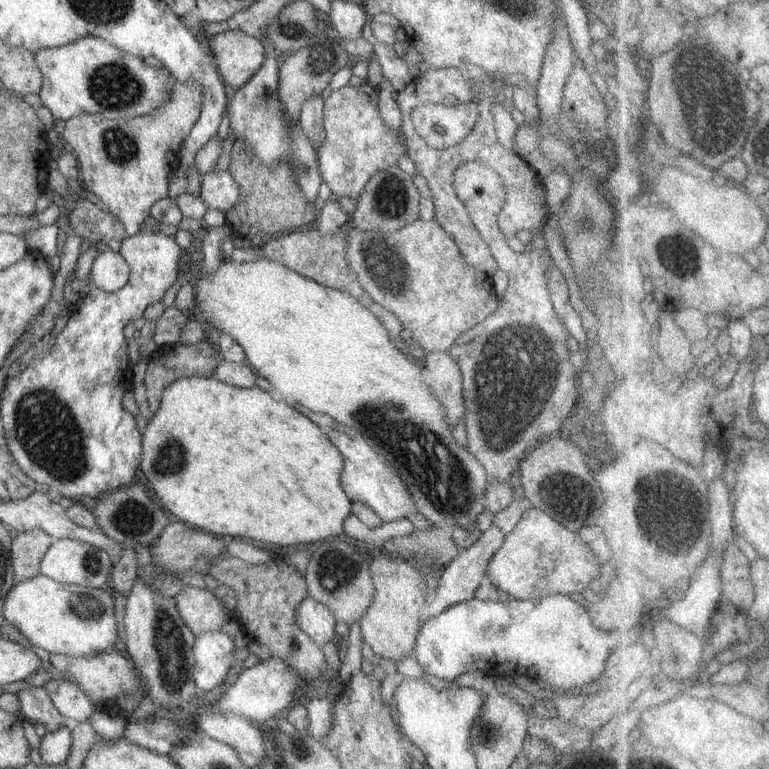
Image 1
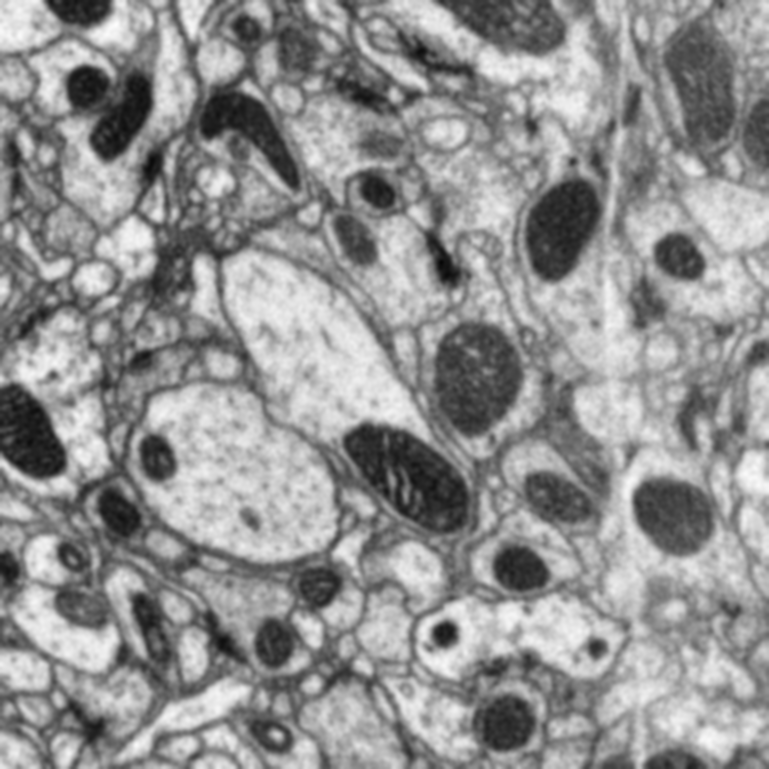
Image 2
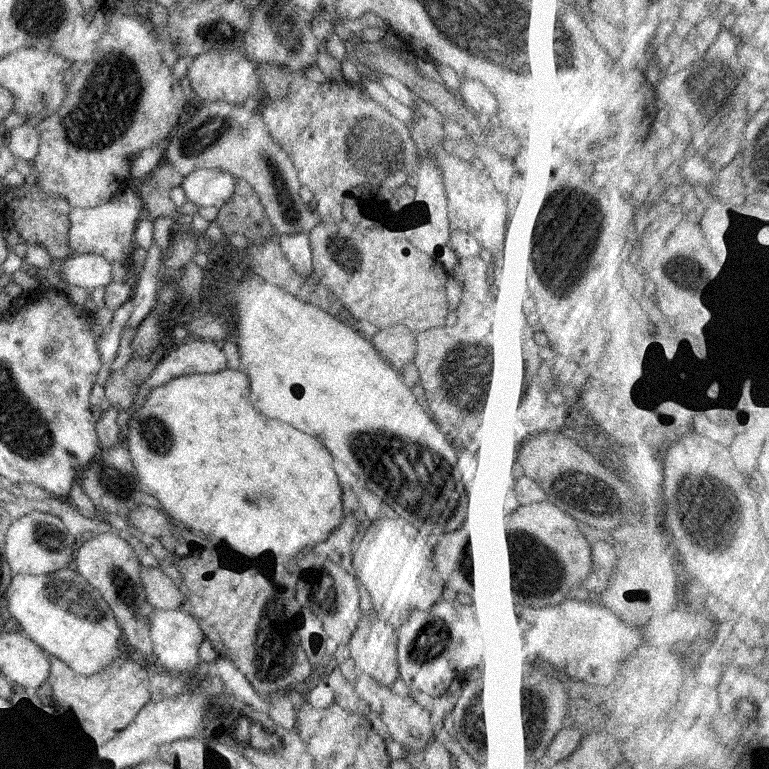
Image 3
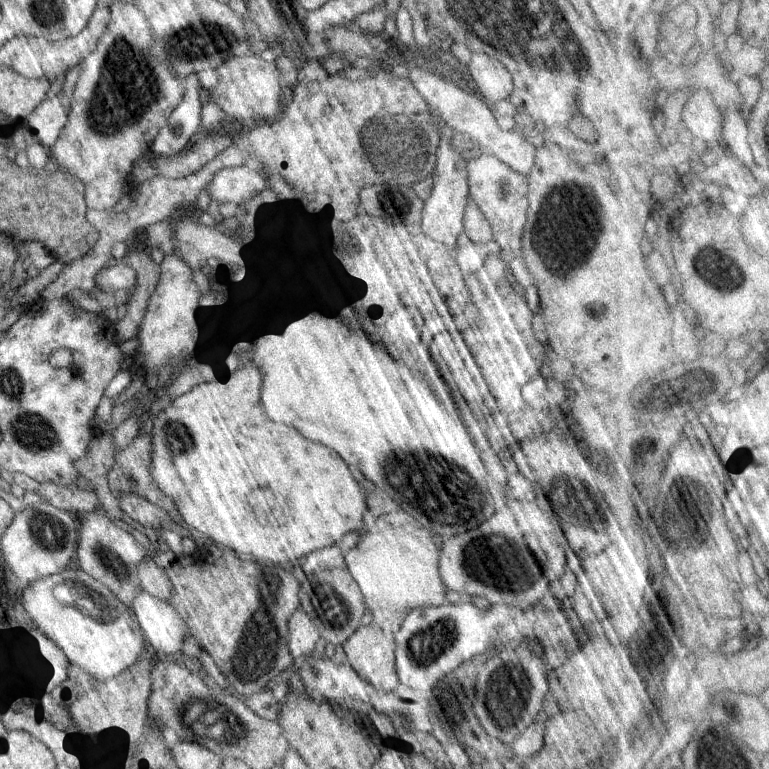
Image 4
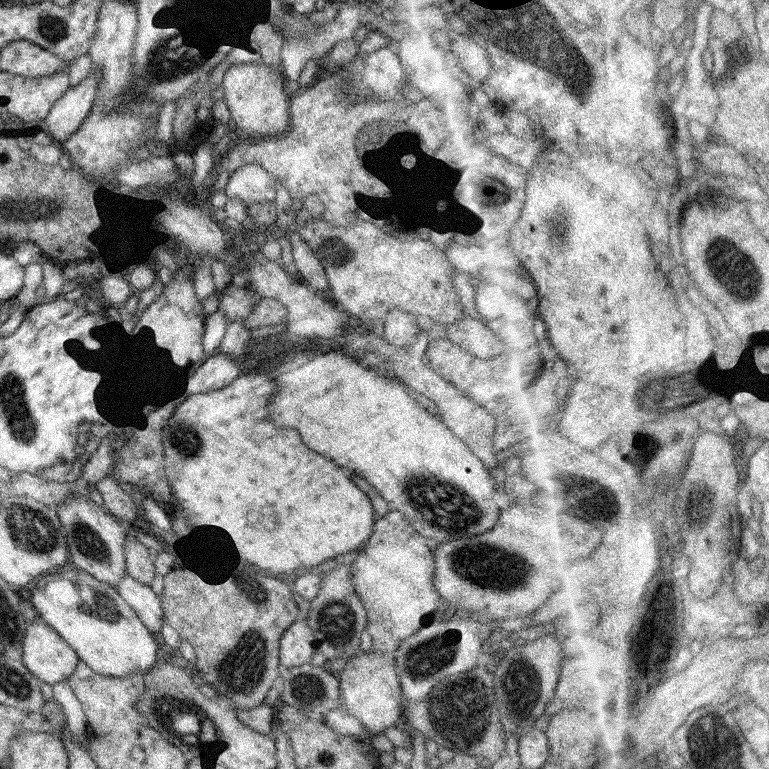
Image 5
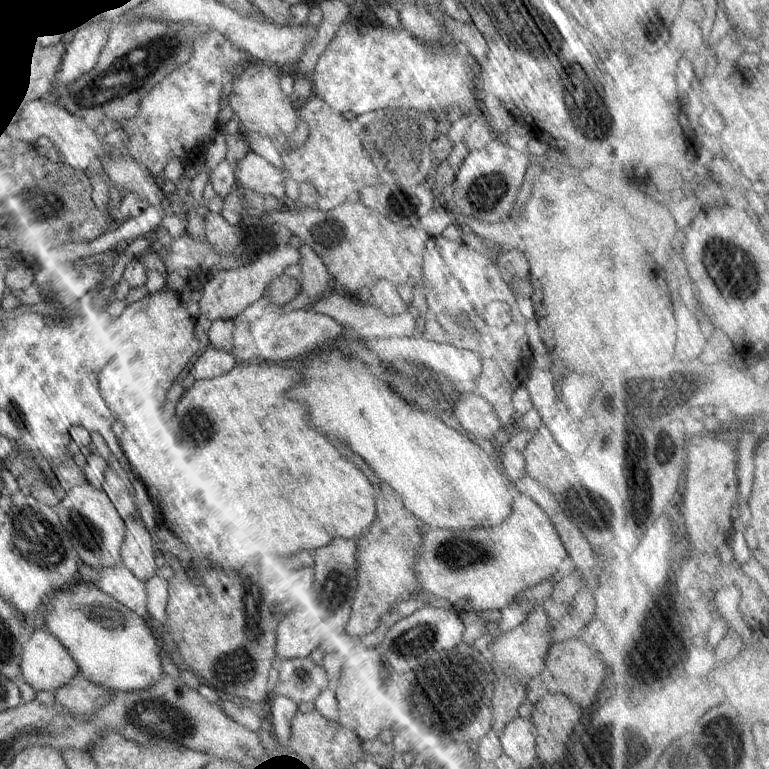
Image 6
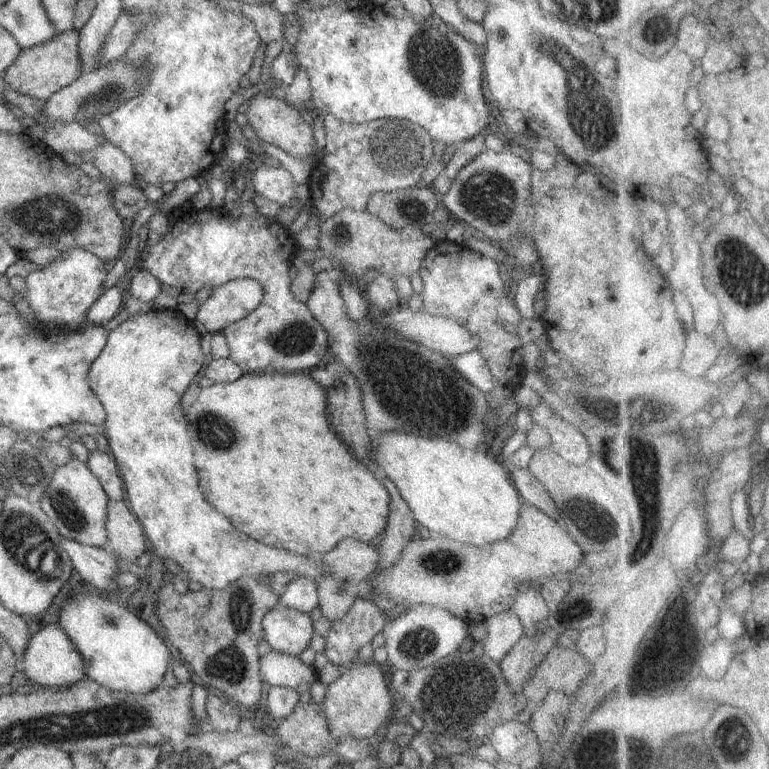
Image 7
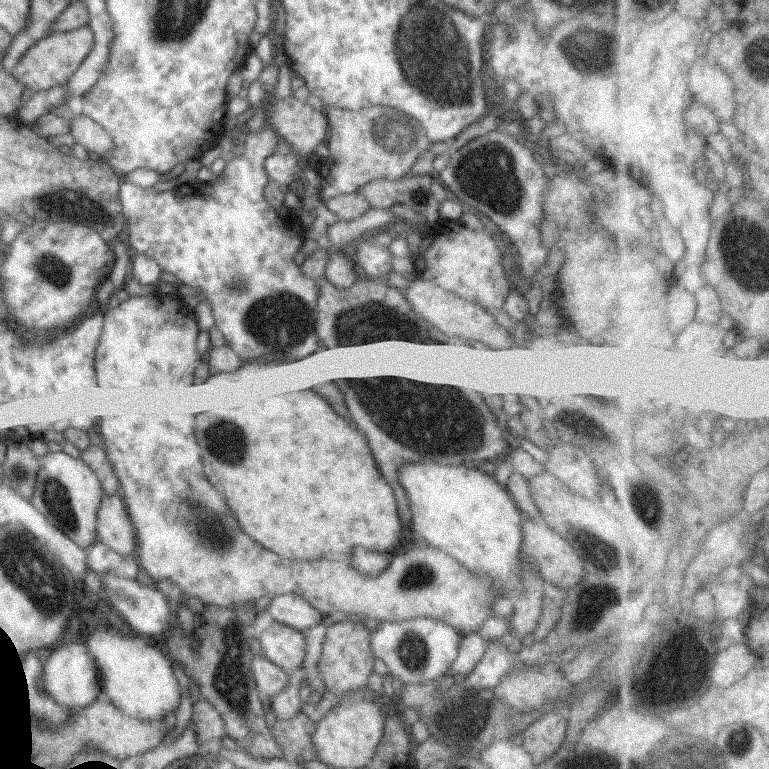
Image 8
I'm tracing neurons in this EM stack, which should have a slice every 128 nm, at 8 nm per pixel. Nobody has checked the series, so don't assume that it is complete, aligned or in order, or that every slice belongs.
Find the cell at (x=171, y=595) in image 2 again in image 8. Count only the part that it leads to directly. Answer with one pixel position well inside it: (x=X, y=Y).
(x=115, y=530)

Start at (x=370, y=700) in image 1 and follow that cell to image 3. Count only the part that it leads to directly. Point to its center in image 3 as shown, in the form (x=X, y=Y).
(x=345, y=748)

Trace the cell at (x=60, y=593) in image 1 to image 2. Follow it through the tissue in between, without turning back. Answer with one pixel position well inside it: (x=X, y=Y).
(x=74, y=626)

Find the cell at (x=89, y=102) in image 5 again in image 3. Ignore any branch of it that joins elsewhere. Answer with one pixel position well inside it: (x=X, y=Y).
(x=24, y=141)

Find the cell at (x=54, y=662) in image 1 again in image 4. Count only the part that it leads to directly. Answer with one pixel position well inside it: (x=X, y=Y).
(x=112, y=713)

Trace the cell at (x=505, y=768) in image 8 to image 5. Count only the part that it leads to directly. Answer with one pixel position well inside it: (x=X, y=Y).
(x=533, y=748)

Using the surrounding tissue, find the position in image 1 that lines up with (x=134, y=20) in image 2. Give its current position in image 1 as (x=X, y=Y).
(x=146, y=20)

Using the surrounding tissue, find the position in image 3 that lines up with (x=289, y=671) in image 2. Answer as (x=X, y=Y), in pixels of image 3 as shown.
(x=300, y=684)

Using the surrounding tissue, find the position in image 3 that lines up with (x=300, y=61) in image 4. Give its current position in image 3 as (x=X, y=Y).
(x=287, y=56)

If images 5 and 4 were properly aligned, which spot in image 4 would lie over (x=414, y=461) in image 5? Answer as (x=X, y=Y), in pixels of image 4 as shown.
(x=418, y=453)

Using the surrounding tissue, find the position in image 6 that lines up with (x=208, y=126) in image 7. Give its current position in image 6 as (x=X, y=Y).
(x=204, y=121)

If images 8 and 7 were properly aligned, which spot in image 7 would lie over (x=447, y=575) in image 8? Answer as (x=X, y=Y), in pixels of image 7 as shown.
(x=446, y=563)

